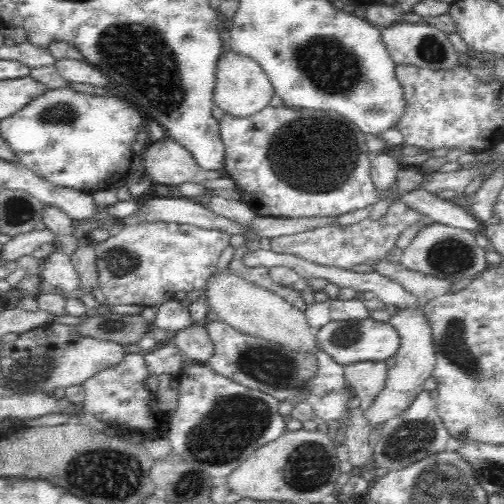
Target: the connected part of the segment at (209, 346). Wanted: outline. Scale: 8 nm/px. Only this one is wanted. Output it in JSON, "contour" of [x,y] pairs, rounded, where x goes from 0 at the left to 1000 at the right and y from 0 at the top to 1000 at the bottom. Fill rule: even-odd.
{"contour":[[[381,645],[347,659],[341,675],[369,718],[411,722],[425,698],[425,681],[417,675],[411,651]]]}

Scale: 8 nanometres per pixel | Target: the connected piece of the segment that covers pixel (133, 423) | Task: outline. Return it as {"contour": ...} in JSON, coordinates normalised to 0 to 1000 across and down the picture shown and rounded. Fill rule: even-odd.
{"contour":[[[286,698],[252,702],[238,722],[192,738],[163,762],[169,776],[169,821],[202,843],[242,841],[262,853],[278,853],[276,875],[331,867],[339,825],[313,812],[310,784],[290,770],[294,746]]]}

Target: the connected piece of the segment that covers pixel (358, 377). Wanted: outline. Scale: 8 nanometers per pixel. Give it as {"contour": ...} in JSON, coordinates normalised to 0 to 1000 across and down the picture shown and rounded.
{"contour":[[[712,718],[681,728],[681,744],[702,780],[714,790],[714,806],[726,815],[754,782],[768,752],[772,728],[764,718]]]}

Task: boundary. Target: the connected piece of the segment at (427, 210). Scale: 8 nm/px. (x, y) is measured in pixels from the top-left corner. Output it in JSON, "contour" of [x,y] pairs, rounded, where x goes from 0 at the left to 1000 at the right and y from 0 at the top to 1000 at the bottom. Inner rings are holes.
{"contour":[[[833,373],[790,391],[794,403],[802,403],[813,417],[823,417],[849,433],[853,440],[881,444],[915,460],[950,462],[958,448],[937,427],[929,413],[911,407],[899,397],[875,397],[869,389],[849,383]]]}

